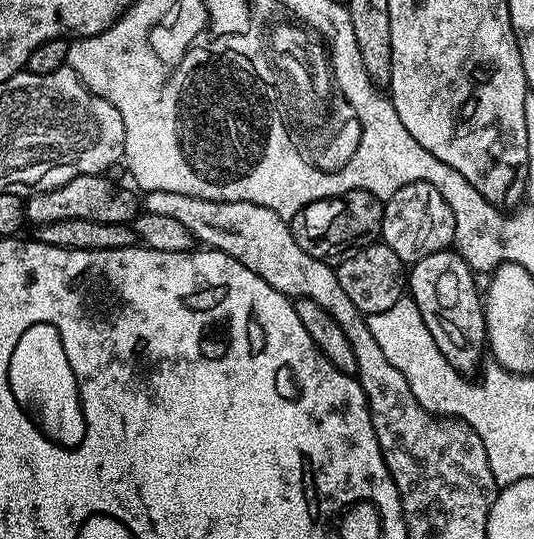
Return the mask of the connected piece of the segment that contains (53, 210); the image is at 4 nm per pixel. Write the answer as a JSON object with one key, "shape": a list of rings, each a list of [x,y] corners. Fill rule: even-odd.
{"shape":[[[102,174],[73,177],[73,181],[60,187],[28,194],[29,197],[25,199],[25,219],[32,225],[70,219],[126,224],[135,218],[137,205],[136,202],[134,205],[125,192],[119,190],[123,189],[103,178]]]}

